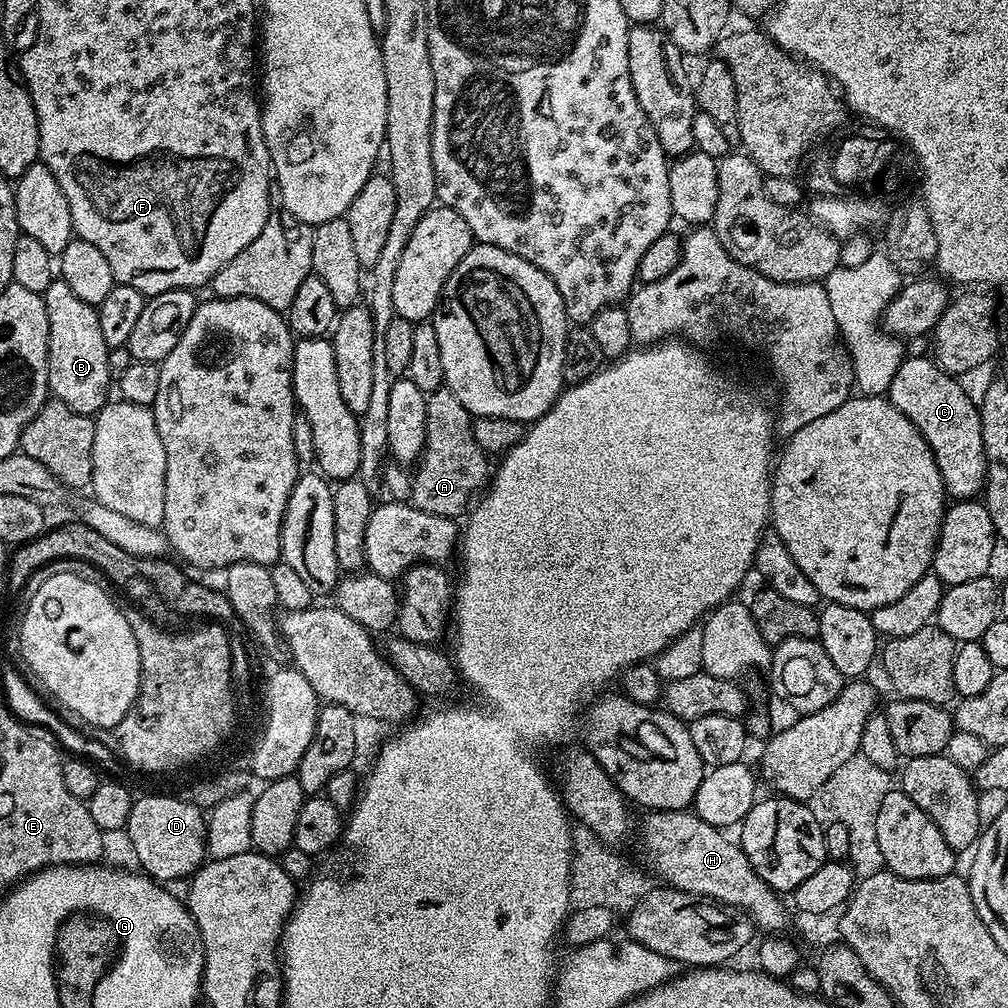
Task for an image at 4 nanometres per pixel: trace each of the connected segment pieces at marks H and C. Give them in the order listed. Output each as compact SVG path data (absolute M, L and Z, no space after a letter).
M649 811L644 820L644 860L661 876L665 885L689 892L692 896L703 896L719 900L742 909L752 918L757 929L764 934L780 934L788 924L788 912L779 895L761 878L746 858L739 843L732 840L721 829L702 822L695 811L679 812Z
M909 355L898 366L898 374L894 374L894 380L889 386L886 398L926 438L930 450L934 454L934 462L938 462L938 470L942 474L945 493L953 501L971 500L979 497L984 491L984 479L986 478L986 450L982 442L982 422L980 421L980 409L977 401L968 397L968 392L959 384L953 373L944 371L935 359L924 356Z

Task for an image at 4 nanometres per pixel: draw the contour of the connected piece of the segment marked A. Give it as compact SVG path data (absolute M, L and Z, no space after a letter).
M447 386L427 393L426 438L424 452L411 473L410 502L426 514L442 514L460 518L471 509L474 501L490 483L489 453L474 442L473 415L454 398Z

